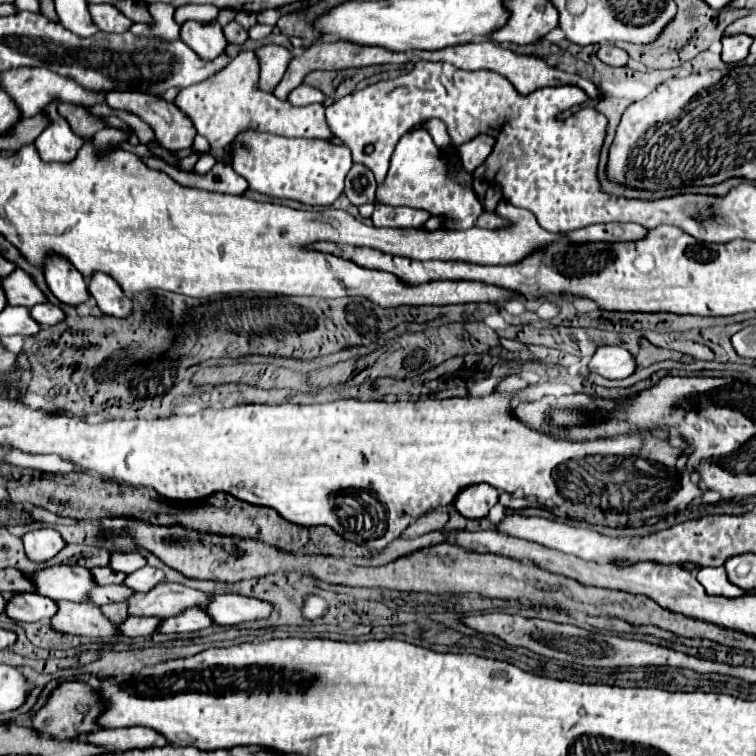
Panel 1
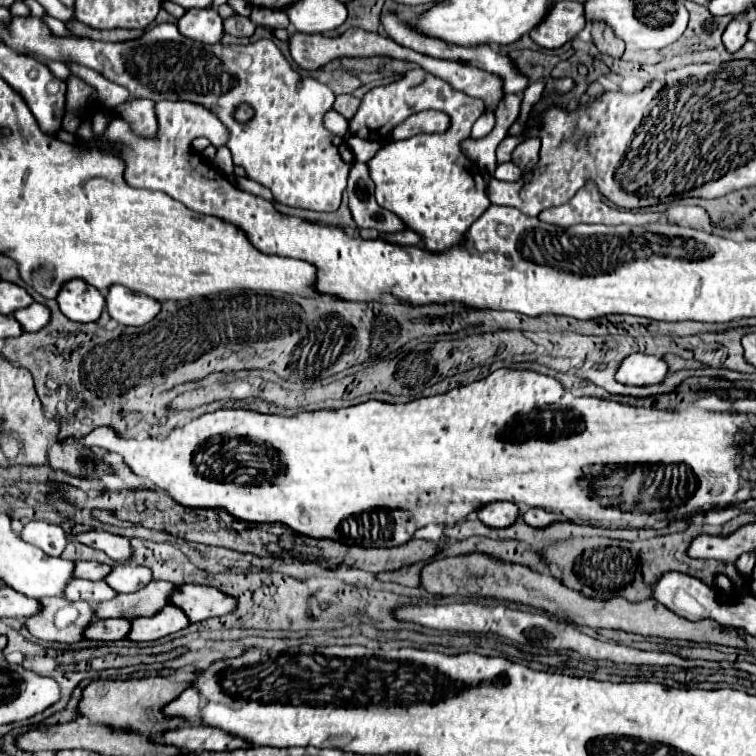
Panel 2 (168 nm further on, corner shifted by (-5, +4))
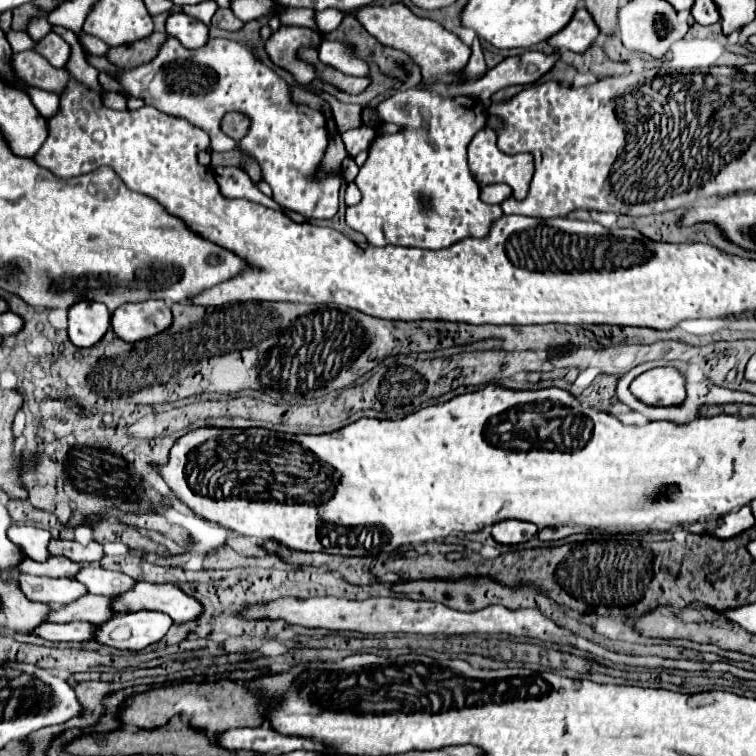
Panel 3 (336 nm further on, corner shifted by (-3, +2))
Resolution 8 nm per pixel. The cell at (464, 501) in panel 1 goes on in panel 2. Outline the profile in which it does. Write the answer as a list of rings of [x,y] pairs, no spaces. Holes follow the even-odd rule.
[[[491,502],[491,506],[481,506],[477,510],[477,518],[487,526],[505,528],[519,518],[519,510],[511,502]]]

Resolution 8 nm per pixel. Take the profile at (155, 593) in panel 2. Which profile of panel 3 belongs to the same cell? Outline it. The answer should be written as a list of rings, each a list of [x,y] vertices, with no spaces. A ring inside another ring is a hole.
[[[85,594],[85,596],[81,596],[81,600],[75,600],[73,604],[53,608],[47,618],[49,618],[49,622],[103,624],[105,620],[109,620],[113,616],[115,616],[115,612],[111,610],[111,598],[109,596]]]

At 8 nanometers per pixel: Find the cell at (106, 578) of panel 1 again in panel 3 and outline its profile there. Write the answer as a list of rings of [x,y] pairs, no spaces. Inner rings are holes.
[[[53,556],[51,560],[45,562],[35,562],[35,560],[21,560],[21,572],[23,574],[35,574],[35,576],[51,576],[51,578],[73,578],[79,572],[79,564],[63,558],[63,556]]]

